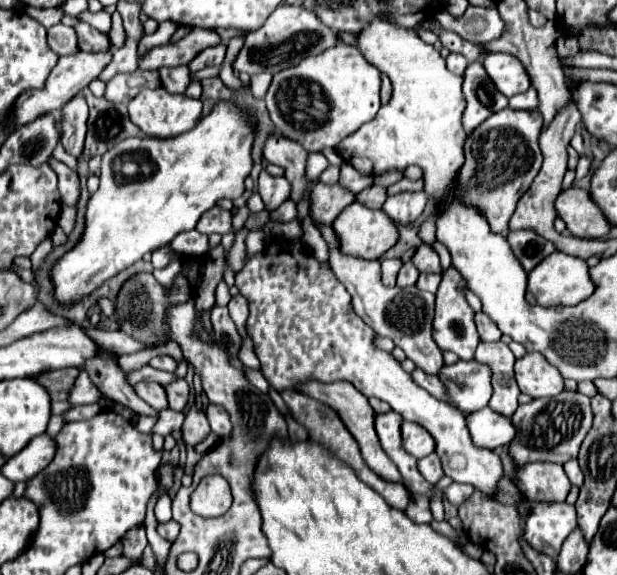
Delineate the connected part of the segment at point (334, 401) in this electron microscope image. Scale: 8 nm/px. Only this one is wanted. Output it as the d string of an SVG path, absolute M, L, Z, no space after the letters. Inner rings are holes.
M336 381L336 385L306 385L306 389L298 389L298 391L300 391L300 393L306 393L306 395L318 399L318 401L324 401L326 405L330 405L330 407L334 407L334 409L338 411L338 415L342 417L346 429L348 429L348 431L354 435L354 439L358 441L366 465L368 465L378 477L382 477L384 481L404 483L404 479L402 479L398 467L390 461L390 457L388 457L388 455L382 451L382 447L380 447L378 435L376 435L376 431L374 431L374 417L376 417L376 413L374 413L374 409L370 407L368 399L362 397L362 393L358 393L358 389L354 389L354 387L352 387L350 383L346 383L346 381Z

